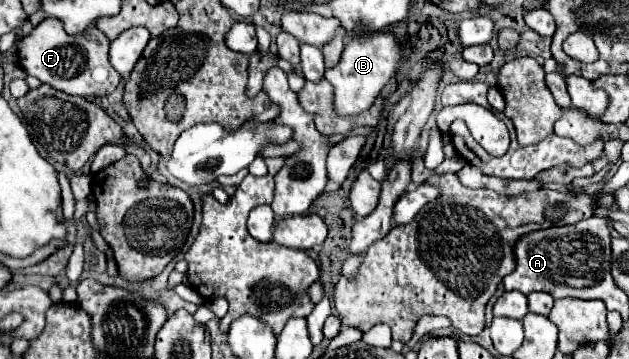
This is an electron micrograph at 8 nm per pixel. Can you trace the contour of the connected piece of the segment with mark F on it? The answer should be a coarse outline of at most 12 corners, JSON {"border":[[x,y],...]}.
{"border":[[47,17],[19,41],[41,83],[81,97],[121,79],[95,25],[71,37]]}

